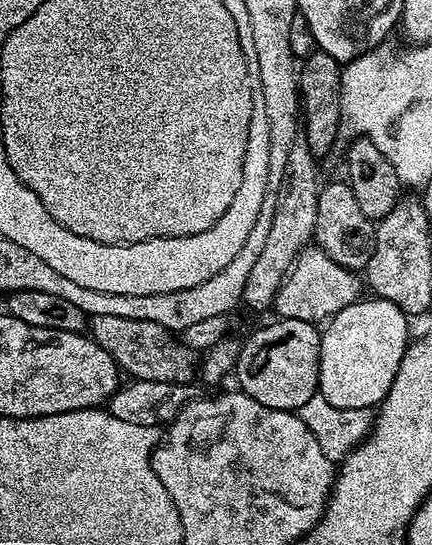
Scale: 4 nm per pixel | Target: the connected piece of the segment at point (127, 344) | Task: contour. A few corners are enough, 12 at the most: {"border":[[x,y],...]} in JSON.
{"border":[[90,317],[128,377],[189,384],[197,352],[159,322]]}

